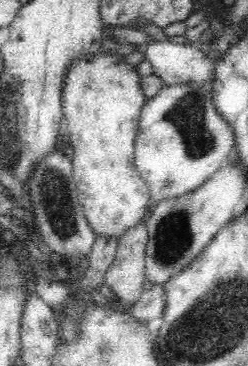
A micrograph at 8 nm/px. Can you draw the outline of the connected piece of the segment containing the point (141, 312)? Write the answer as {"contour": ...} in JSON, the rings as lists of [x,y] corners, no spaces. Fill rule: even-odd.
{"contour":[[[154,285],[151,289],[141,294],[139,301],[127,309],[121,309],[122,313],[133,317],[138,323],[147,326],[151,321],[159,319],[164,313],[166,295],[162,285]]]}

